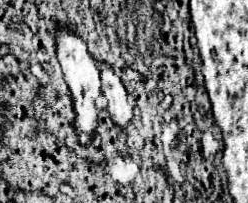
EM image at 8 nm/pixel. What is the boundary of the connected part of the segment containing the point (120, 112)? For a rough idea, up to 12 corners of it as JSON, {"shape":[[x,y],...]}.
{"shape":[[99,61],[101,91],[115,125],[127,125],[133,105],[111,65]]}

